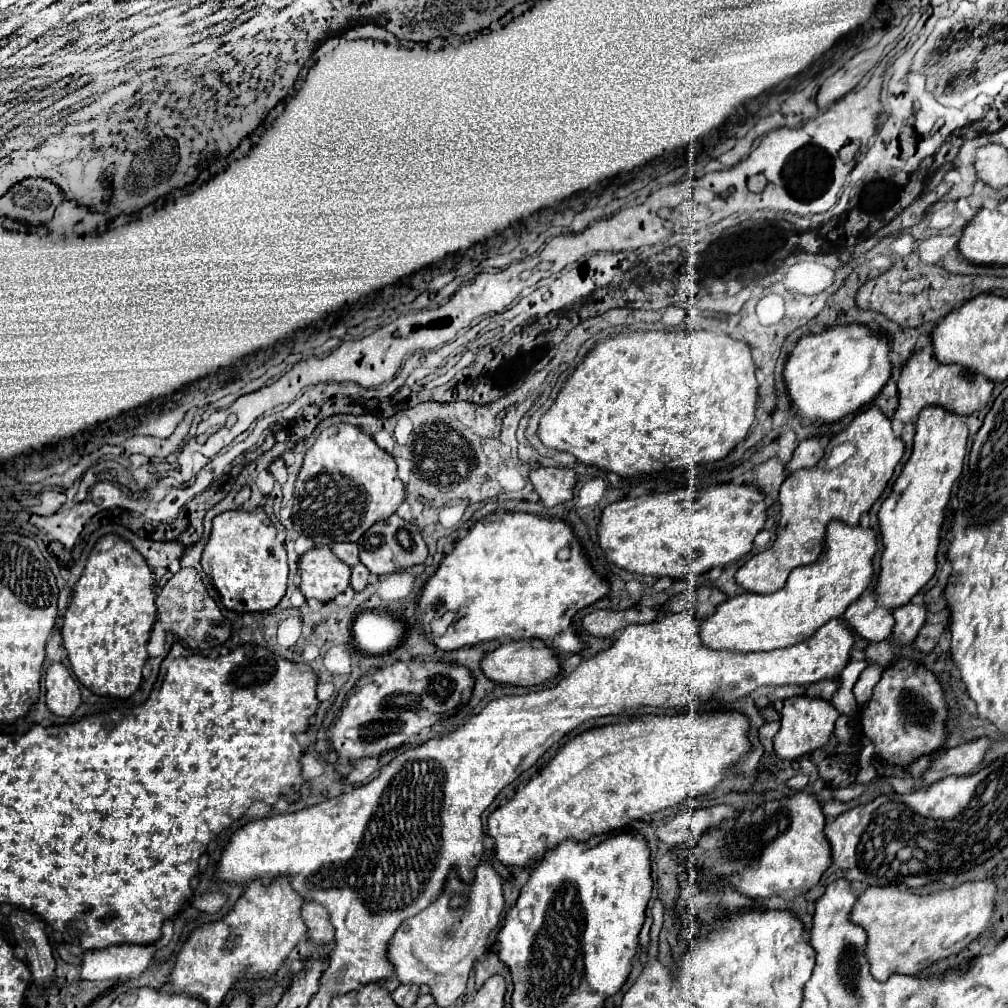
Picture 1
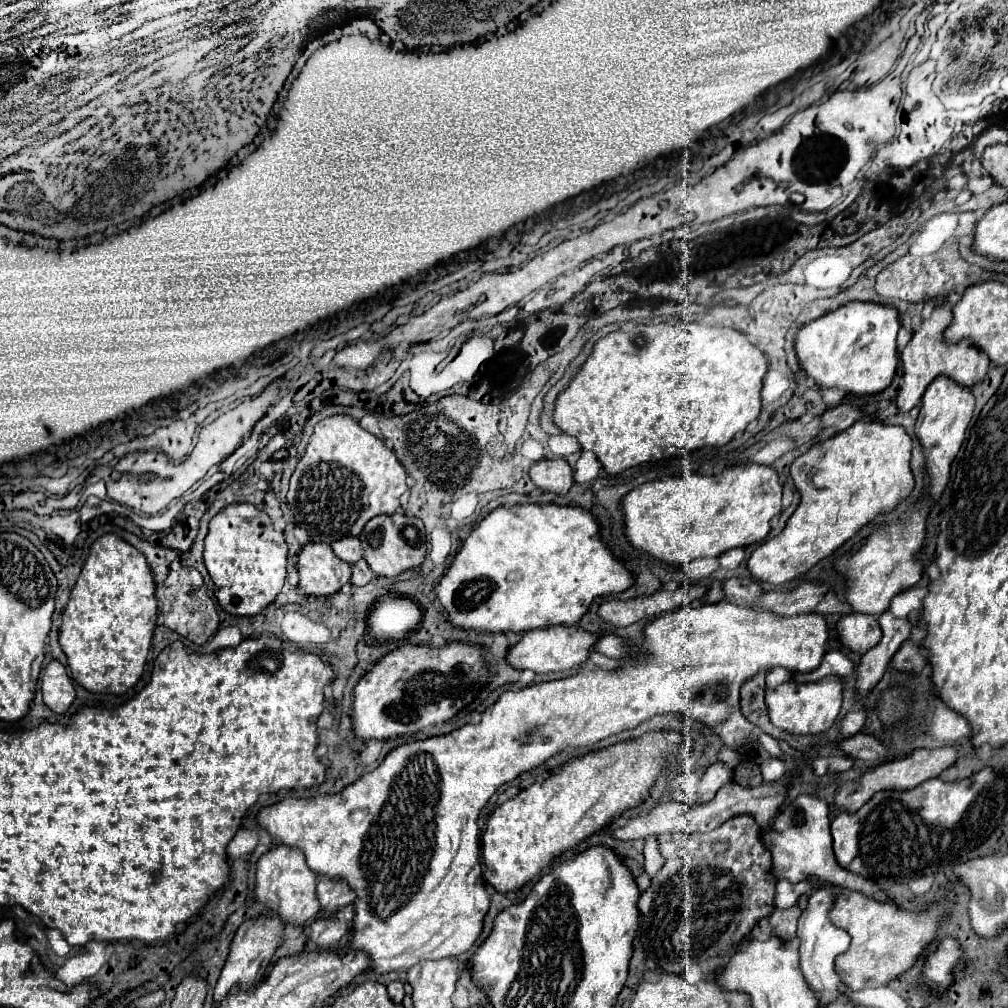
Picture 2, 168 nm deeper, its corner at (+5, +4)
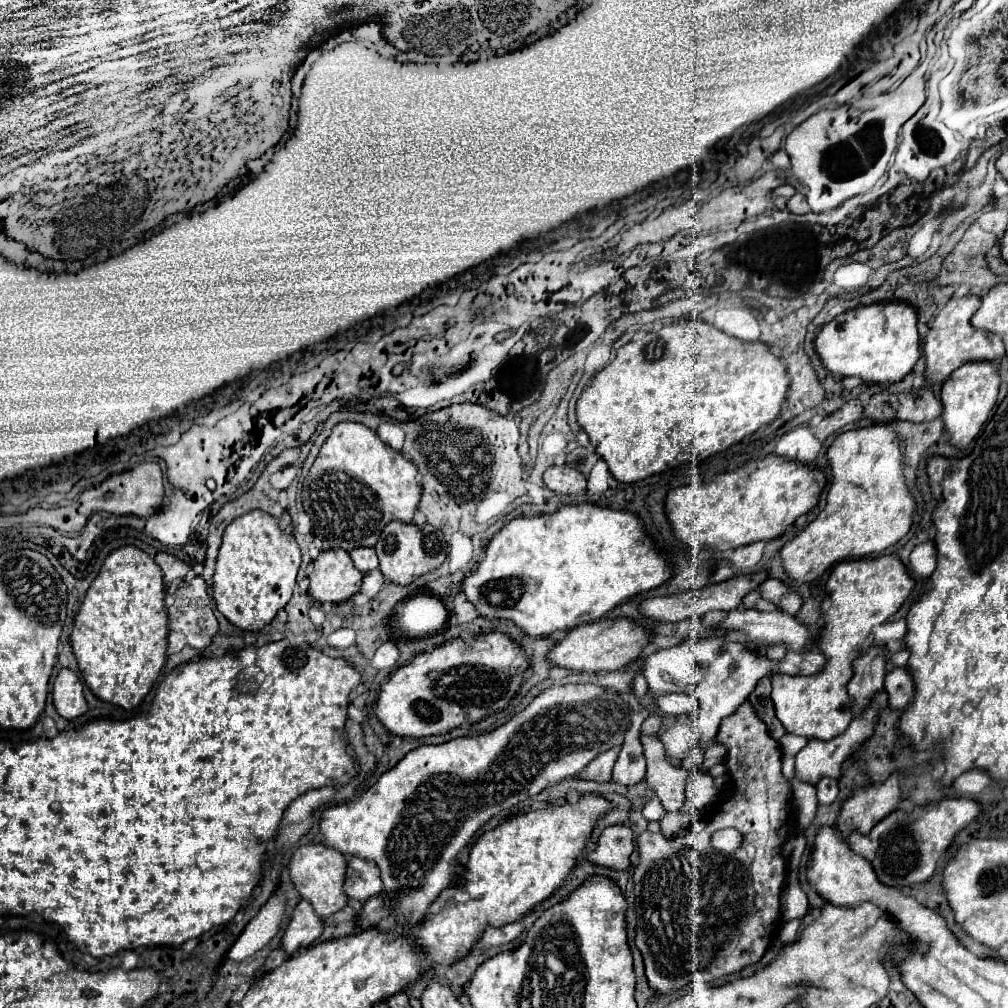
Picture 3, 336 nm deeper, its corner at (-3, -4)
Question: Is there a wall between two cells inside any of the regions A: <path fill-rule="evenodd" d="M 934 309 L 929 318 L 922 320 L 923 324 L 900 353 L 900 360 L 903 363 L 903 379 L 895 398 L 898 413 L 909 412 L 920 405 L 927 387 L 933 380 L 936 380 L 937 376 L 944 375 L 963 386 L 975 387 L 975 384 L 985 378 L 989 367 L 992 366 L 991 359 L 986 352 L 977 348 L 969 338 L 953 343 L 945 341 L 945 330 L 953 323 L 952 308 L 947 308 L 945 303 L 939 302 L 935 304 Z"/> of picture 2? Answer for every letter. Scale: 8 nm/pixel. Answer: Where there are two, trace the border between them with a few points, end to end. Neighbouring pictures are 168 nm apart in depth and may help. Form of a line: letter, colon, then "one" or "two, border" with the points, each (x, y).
A: one

